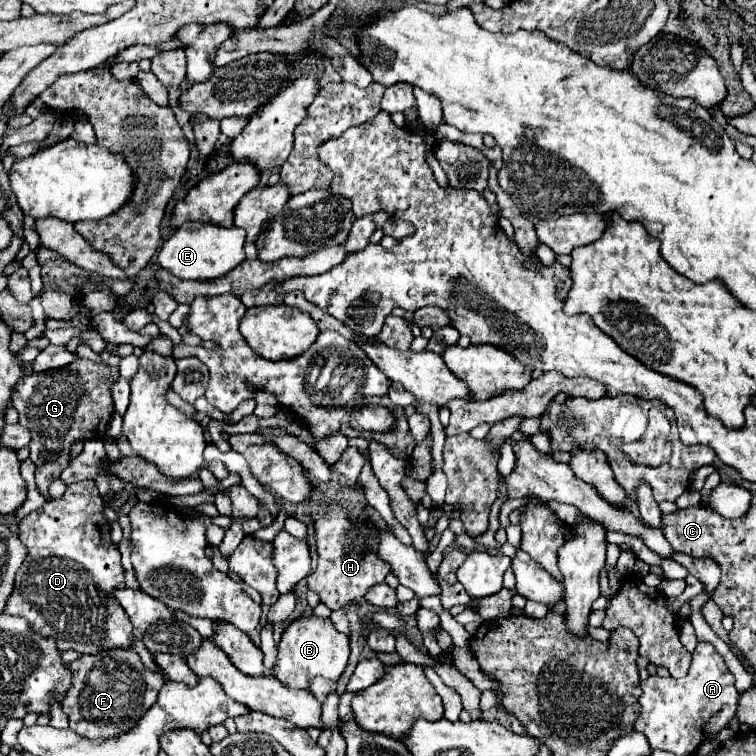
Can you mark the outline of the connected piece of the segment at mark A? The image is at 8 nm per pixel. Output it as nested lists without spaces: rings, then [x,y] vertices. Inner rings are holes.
[[[697,643],[691,669],[683,679],[649,675],[641,681],[641,691],[641,713],[633,725],[633,731],[643,733],[651,749],[675,755],[695,755],[703,747],[705,739],[715,737],[733,719],[737,709],[735,677],[729,673],[711,643]]]

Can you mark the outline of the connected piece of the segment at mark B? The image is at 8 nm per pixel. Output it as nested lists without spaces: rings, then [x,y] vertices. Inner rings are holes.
[[[311,615],[309,619],[295,619],[279,641],[279,657],[273,667],[275,677],[289,689],[309,689],[315,677],[337,681],[347,667],[349,659],[349,637],[339,633],[329,619]]]

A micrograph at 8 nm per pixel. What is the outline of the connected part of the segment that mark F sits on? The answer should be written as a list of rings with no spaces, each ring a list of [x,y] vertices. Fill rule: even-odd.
[[[133,649],[81,655],[69,665],[69,671],[73,681],[63,697],[63,711],[69,717],[69,729],[89,739],[111,739],[133,729],[155,705],[163,687],[163,679],[149,671]]]

